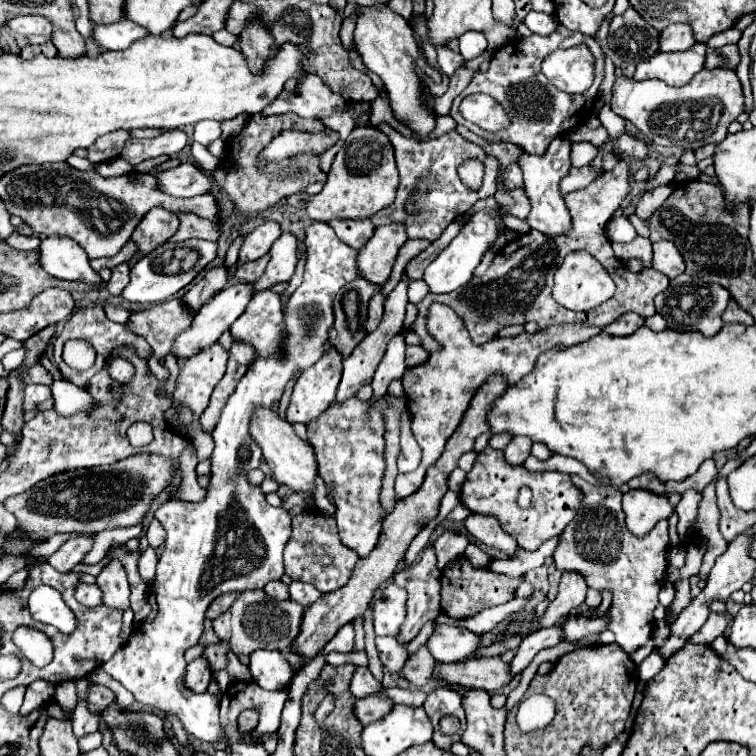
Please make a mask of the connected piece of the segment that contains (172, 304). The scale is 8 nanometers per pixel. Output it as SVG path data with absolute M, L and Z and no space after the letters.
M172 298L148 310L132 312L126 322L130 332L140 334L152 346L154 353L148 360L148 367L160 381L167 380L170 373L159 363L159 359L168 355L172 338L176 338L180 330L186 330L188 322L192 322L192 318L184 314L184 306L180 306L180 298Z

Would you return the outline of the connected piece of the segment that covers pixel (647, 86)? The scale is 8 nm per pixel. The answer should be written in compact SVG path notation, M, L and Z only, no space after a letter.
M700 70L680 88L672 88L660 80L638 82L624 74L616 74L610 108L614 114L632 122L652 144L696 150L726 138L728 124L744 112L744 96L740 80L732 70Z

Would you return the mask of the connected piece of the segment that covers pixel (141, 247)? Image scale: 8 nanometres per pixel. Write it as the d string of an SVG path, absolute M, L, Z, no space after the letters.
M150 210L144 220L136 226L134 234L132 234L132 242L136 242L136 254L138 256L146 256L150 250L162 246L164 242L168 242L176 230L178 230L178 218L176 214L168 214L168 210Z

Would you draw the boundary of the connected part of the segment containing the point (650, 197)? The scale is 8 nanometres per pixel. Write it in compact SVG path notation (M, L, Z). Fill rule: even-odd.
M664 184L664 186L654 188L652 192L644 192L644 196L640 198L640 202L636 206L636 216L640 220L648 220L664 204L664 200L670 196L672 190L674 190L674 186Z

